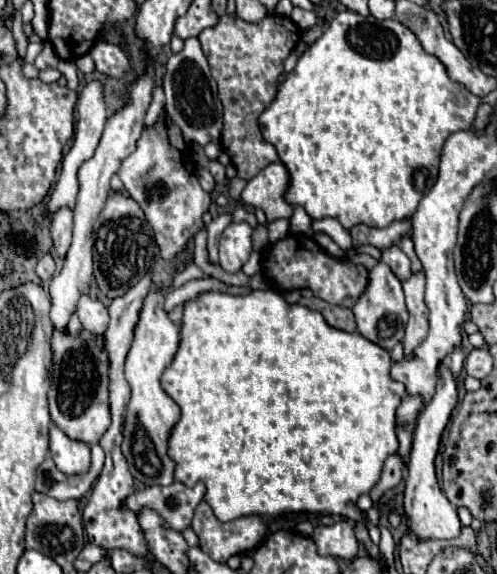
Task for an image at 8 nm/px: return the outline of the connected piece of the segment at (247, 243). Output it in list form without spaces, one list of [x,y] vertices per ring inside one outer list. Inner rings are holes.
[[[231,223],[219,239],[219,265],[237,273],[251,253],[251,225],[249,223]]]

